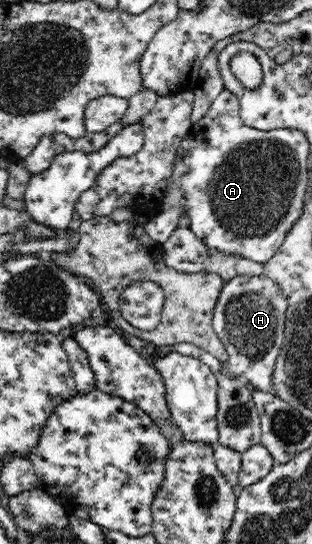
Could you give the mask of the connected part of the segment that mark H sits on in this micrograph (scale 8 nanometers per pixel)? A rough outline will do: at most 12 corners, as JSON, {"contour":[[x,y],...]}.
{"contour":[[237,276],[212,316],[227,370],[273,393],[287,299]]}

